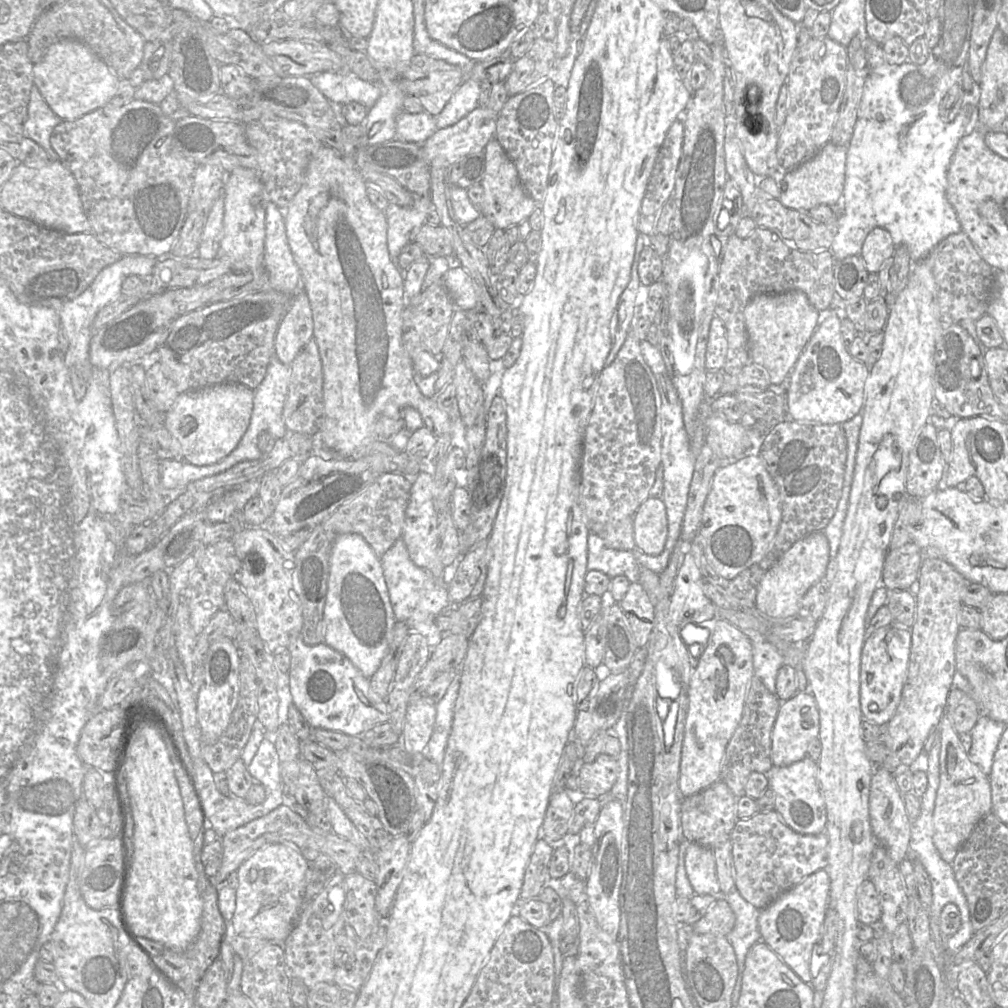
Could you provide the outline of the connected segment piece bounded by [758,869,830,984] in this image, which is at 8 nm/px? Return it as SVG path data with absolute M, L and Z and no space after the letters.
M820 869L800 883L780 894L764 909L760 909L758 929L761 940L805 983L812 977L810 961L812 949L821 931L829 903L830 881L825 869Z

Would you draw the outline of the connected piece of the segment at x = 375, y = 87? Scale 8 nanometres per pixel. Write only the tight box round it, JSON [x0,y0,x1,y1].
[310,71,381,109]

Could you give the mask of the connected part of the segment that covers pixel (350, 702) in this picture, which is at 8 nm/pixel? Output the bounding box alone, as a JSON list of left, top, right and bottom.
[287,634,390,735]

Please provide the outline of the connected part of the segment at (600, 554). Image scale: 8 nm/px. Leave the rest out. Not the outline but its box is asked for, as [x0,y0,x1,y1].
[587,531,640,583]

